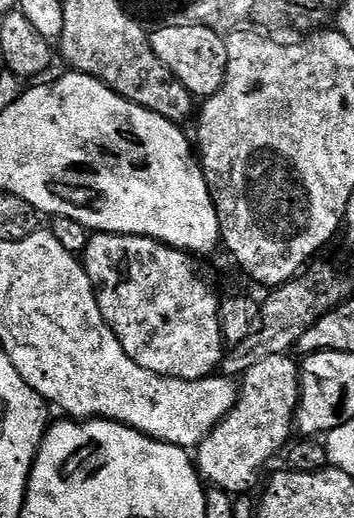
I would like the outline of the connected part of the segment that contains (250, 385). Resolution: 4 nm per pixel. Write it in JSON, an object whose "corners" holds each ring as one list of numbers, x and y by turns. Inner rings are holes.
{"corners":[[289,354,267,356,244,371,245,379,240,379,237,401,233,403,231,412,195,450,195,465,202,479,210,487,225,490,231,496,246,493,250,489,249,485,252,484,253,477,264,468,265,461,275,457,280,452,281,445,283,450,286,443,290,441,289,433,294,433,295,430,297,403,301,396,299,366,291,359]]}

